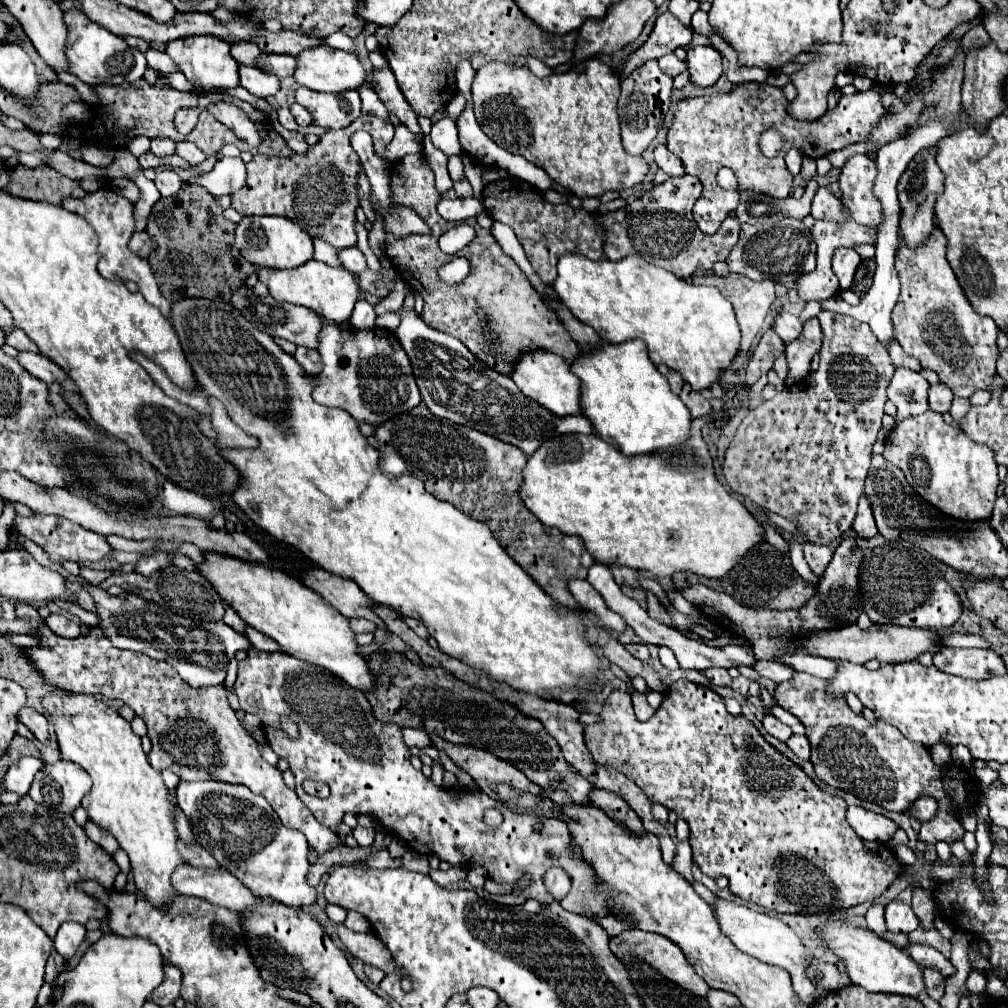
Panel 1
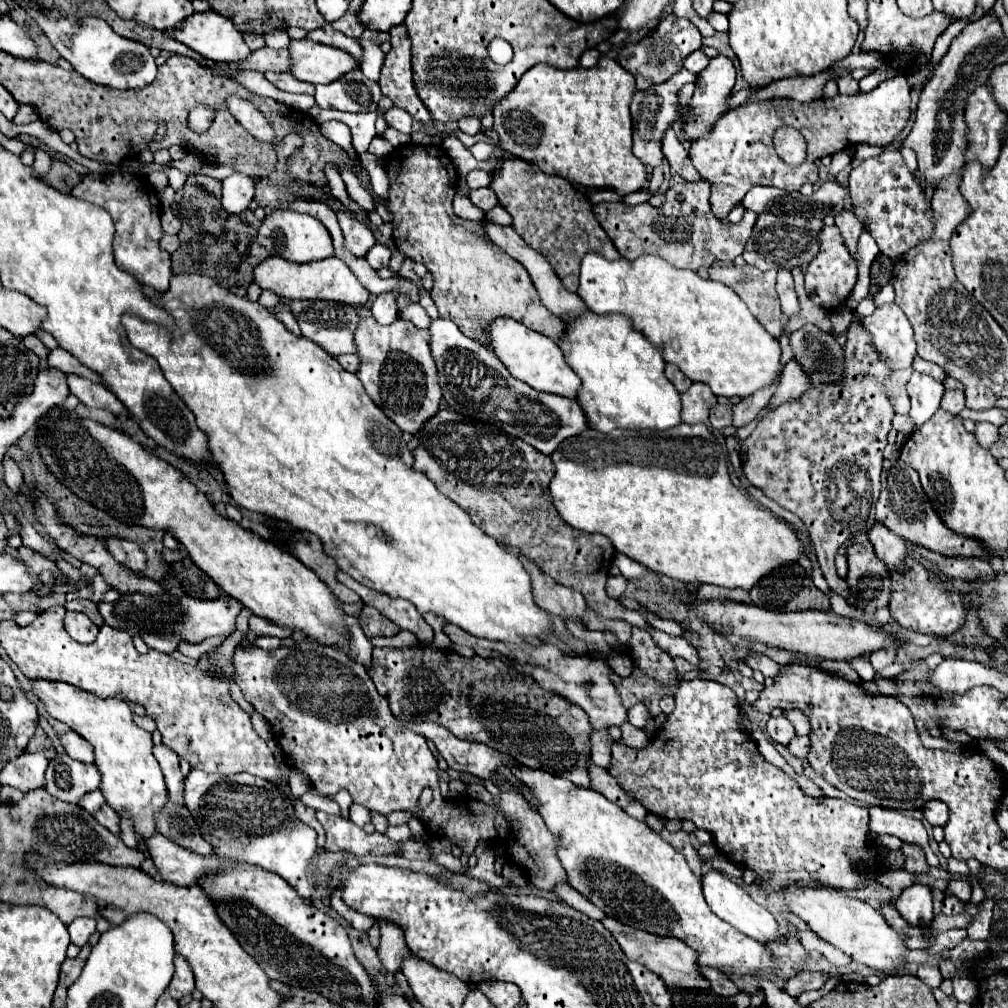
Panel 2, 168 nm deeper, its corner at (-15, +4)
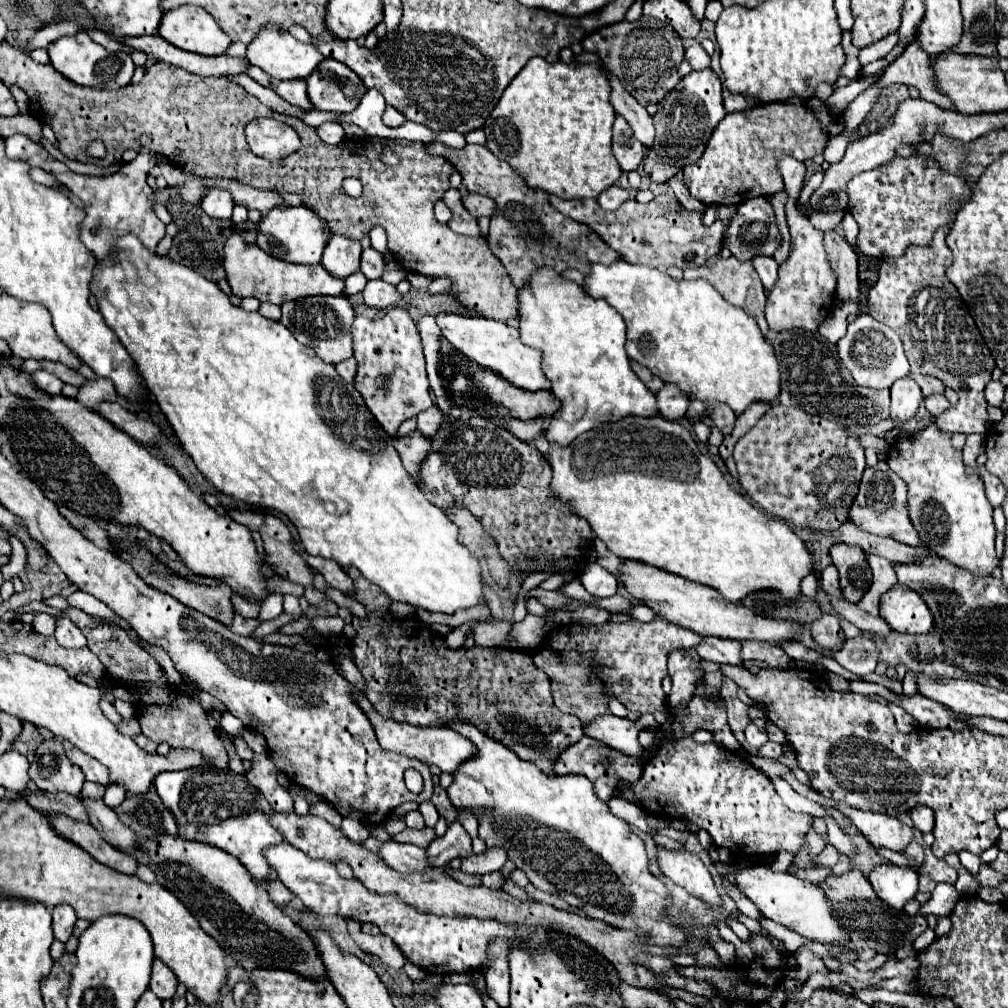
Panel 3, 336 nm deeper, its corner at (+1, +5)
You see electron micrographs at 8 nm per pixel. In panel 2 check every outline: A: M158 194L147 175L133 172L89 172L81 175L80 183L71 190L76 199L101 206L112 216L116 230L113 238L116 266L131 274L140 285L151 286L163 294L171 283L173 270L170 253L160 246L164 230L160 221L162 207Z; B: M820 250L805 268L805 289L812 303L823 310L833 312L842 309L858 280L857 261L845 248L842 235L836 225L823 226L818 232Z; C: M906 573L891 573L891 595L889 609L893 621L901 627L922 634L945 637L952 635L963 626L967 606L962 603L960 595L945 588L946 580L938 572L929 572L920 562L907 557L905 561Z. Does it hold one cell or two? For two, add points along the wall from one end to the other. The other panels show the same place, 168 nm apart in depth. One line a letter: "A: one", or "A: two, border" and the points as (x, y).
A: one
B: one
C: one

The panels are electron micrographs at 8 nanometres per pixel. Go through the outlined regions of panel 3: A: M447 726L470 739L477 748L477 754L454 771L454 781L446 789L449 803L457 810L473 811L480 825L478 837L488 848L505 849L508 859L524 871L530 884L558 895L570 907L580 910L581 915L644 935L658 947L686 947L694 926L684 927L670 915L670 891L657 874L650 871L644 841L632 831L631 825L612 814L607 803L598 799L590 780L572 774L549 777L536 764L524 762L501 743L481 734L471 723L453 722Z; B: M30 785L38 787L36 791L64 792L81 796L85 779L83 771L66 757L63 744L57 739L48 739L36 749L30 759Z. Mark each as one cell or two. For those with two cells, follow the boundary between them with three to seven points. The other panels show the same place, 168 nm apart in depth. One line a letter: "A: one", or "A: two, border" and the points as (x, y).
A: one
B: one

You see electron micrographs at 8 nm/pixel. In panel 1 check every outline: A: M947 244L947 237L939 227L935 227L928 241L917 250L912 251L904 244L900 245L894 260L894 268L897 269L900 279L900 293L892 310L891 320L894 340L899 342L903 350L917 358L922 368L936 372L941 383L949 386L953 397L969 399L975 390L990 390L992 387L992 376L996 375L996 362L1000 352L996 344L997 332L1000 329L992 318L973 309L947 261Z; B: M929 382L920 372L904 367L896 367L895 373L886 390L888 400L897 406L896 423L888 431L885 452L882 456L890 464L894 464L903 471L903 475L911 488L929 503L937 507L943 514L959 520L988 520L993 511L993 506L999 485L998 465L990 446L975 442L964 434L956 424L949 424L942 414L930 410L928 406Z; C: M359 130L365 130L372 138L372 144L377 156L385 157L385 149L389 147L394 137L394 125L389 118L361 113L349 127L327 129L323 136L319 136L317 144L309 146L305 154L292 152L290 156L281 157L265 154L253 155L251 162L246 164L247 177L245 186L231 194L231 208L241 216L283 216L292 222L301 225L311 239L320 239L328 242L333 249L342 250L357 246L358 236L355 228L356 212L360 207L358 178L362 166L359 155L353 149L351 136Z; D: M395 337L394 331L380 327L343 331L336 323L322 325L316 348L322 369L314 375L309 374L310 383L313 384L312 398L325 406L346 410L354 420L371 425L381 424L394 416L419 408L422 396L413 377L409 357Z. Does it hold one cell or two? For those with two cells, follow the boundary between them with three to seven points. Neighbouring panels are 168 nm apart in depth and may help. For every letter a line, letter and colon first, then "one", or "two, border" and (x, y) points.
A: one
B: two, border (929, 410), (926, 409), (920, 414), (897, 420)
C: one
D: one

